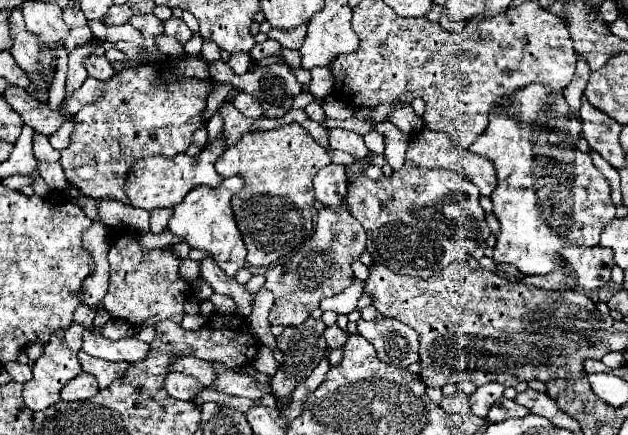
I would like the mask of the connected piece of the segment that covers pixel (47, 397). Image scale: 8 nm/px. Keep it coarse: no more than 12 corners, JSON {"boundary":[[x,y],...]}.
{"boundary":[[72,324],[44,346],[24,384],[30,410],[60,400],[82,368],[84,328]]}

